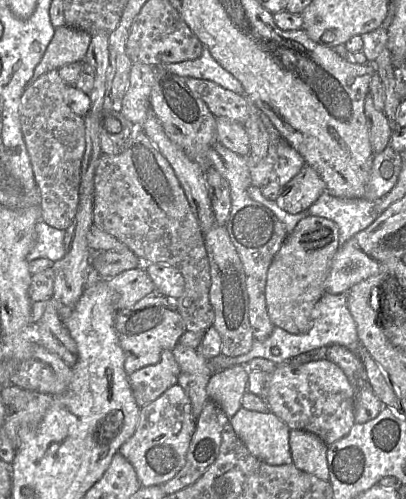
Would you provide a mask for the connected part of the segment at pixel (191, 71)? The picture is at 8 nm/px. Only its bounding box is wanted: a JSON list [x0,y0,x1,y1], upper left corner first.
[164,46,243,95]

